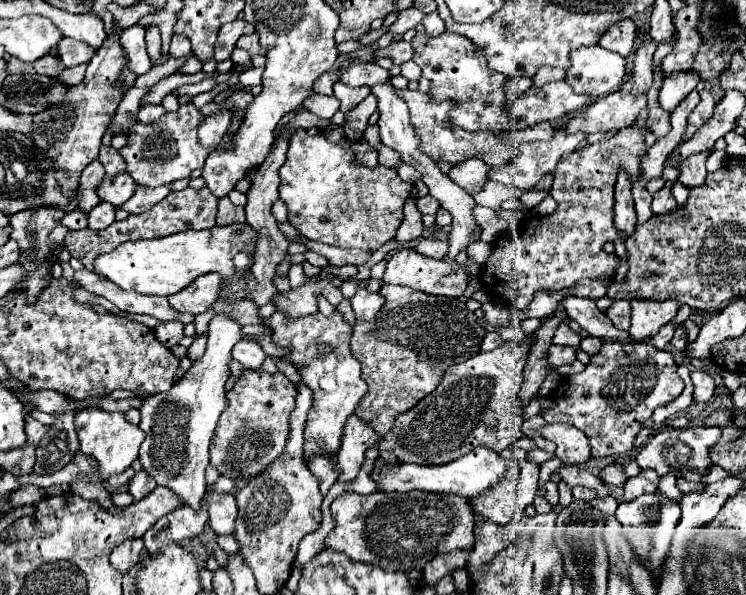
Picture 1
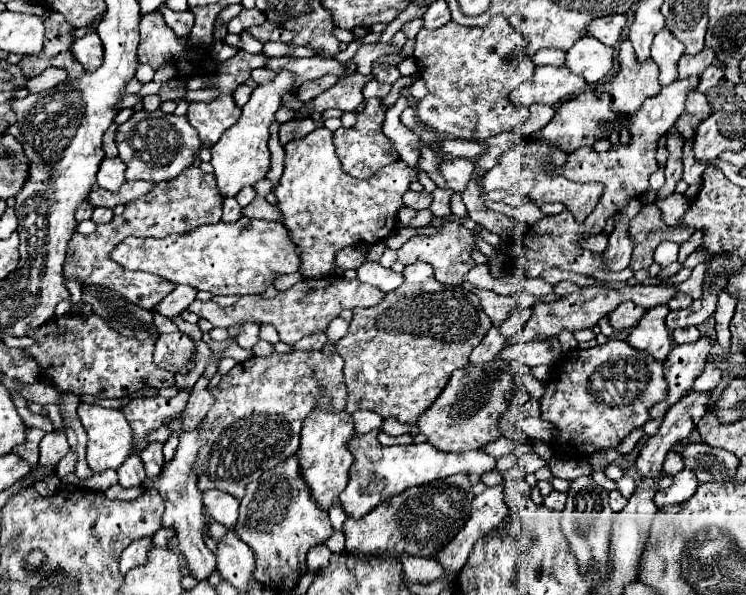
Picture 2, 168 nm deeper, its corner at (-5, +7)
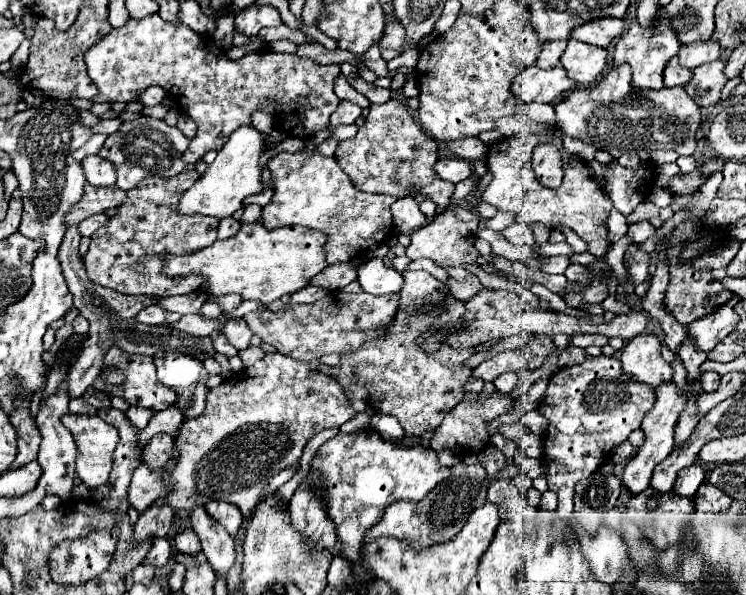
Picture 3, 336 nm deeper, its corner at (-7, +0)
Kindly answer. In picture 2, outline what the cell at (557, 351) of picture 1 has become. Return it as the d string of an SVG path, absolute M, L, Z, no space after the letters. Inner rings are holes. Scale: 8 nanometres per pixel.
M527 341L527 343L511 343L505 345L499 353L499 359L503 361L519 361L527 367L537 367L537 365L553 365L553 355L551 349L545 341Z

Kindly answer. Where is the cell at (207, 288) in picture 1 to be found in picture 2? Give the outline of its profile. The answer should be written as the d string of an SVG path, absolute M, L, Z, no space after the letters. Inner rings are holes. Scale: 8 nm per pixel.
M177 285L165 299L161 299L153 307L153 311L173 319L175 315L179 315L183 309L187 309L193 303L195 295L197 295L197 289L189 289L189 285Z

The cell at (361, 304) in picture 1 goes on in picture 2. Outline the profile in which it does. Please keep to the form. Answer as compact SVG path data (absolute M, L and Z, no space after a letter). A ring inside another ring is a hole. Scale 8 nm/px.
M377 261L363 263L357 269L357 279L381 289L383 293L389 293L389 291L393 291L393 289L403 285L403 275L401 273L395 273L393 269L387 269Z

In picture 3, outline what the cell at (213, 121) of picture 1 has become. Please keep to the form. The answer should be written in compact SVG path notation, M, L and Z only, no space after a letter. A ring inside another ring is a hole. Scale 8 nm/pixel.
M151 14L151 16L141 18L141 20L127 20L125 26L121 26L121 28L113 28L109 34L105 34L97 44L93 44L93 46L85 52L85 64L87 64L87 74L91 76L91 80L93 80L93 82L97 84L97 88L99 88L97 98L95 98L93 102L129 102L129 100L135 100L135 96L139 96L139 90L145 90L147 86L155 86L155 84L161 86L161 88L165 88L167 94L171 94L177 102L183 100L183 112L189 114L189 116L197 122L197 136L191 140L191 146L187 148L187 154L183 156L183 160L189 162L189 164L201 160L203 154L207 154L209 150L221 150L223 144L229 140L229 136L231 136L239 126L243 126L243 124L251 124L251 114L253 114L255 110L273 112L273 110L267 110L267 108L265 108L265 104L263 104L263 98L265 98L265 96L267 96L267 98L277 98L279 104L281 104L279 110L277 110L277 112L279 112L279 128L281 128L283 132L287 132L287 134L291 134L291 132L295 130L293 134L299 136L299 138L311 138L317 130L325 128L325 126L329 124L329 116L333 114L335 106L339 104L339 98L337 98L337 94L333 92L335 78L339 76L339 66L337 66L337 64L323 66L323 64L317 64L317 62L313 62L313 60L309 60L309 58L301 58L301 56L293 56L293 54L275 54L275 52L271 52L271 50L259 50L259 52L245 54L245 56L239 58L239 60L229 60L229 58L225 56L225 52L213 44L211 38L193 32L193 30L187 28L185 24L171 26L169 22L163 22L163 18L159 18L159 14Z

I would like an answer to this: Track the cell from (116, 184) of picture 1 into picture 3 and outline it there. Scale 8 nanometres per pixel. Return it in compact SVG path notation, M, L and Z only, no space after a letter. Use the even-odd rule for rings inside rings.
M99 156L83 158L83 170L87 174L87 182L93 186L115 186L117 182L115 166Z

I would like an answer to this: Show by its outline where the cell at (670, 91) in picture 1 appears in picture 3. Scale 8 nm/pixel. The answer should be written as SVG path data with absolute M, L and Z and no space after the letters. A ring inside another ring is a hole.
M713 40L695 42L695 44L683 46L679 50L679 62L683 68L689 68L689 70L695 70L697 66L715 62L715 60L719 60L719 56L721 56L721 48Z

